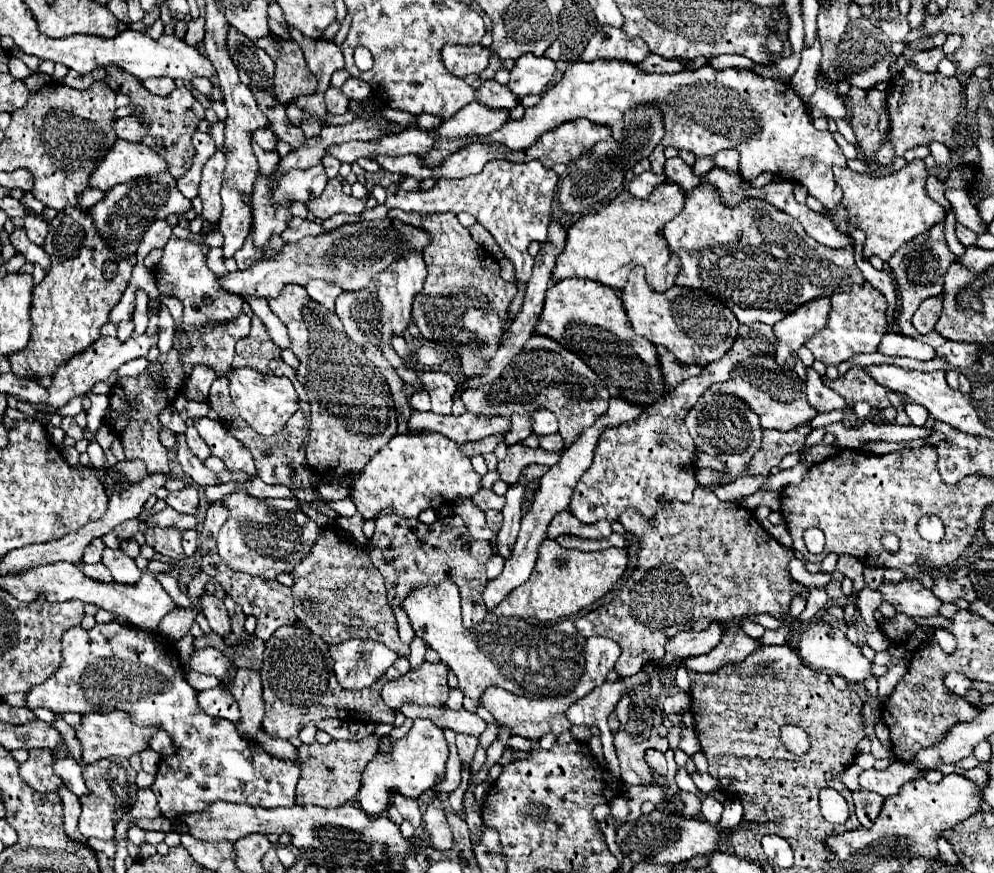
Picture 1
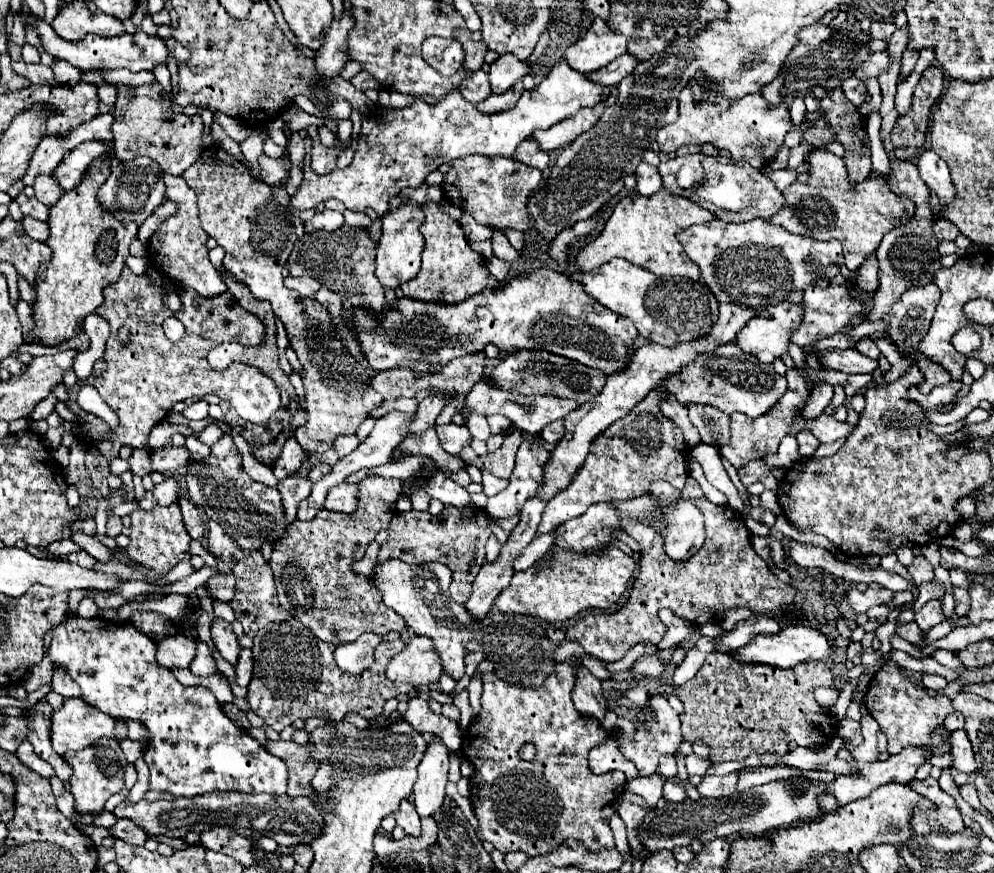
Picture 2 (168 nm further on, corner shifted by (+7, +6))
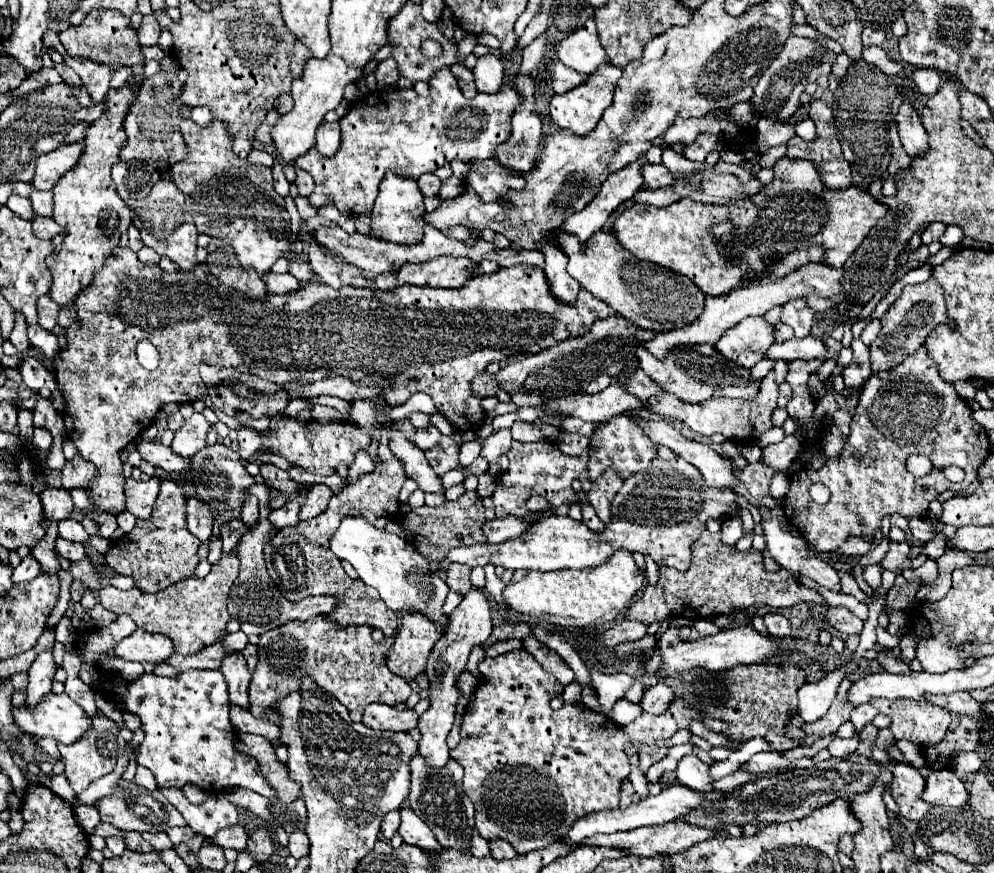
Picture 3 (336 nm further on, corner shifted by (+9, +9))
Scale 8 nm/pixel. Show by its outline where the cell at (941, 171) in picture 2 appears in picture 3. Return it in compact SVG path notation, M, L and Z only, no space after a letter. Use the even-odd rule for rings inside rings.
M904 101L900 105L896 121L898 121L898 133L900 133L902 147L910 155L910 159L924 155L930 149L930 145L928 145L926 129L920 123L918 111L914 107L910 107L910 103Z

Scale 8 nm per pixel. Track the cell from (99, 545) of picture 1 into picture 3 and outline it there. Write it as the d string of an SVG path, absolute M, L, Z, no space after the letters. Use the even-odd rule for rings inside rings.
M26 555L26 557L20 561L20 565L14 569L12 577L14 577L14 583L20 583L20 581L30 581L30 579L34 579L38 573L40 573L40 565L34 561L32 555Z

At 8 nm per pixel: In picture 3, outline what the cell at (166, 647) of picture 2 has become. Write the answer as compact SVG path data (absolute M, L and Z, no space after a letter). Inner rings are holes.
M136 629L130 637L120 641L116 653L126 661L156 665L174 655L174 645L166 635L152 635L142 629Z

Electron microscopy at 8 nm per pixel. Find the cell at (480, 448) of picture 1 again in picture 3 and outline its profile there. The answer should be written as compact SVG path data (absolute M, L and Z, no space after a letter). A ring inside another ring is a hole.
M428 425L424 429L418 429L418 437L414 437L414 443L422 449L422 451L428 451L430 447L438 445L438 439L442 439L442 433L434 427L434 425Z

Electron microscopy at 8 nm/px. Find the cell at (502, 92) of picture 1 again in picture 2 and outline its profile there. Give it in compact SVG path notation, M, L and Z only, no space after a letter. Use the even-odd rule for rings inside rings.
M476 70L472 76L462 78L458 90L472 104L476 104L480 100L486 100L492 94L490 84L488 84L488 74L484 70Z

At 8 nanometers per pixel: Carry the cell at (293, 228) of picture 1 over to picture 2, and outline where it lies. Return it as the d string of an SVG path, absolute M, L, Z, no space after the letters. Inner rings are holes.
M324 210L324 212L316 212L316 216L312 220L306 222L306 232L316 232L316 230L336 230L344 224L344 216L340 212L334 210Z

